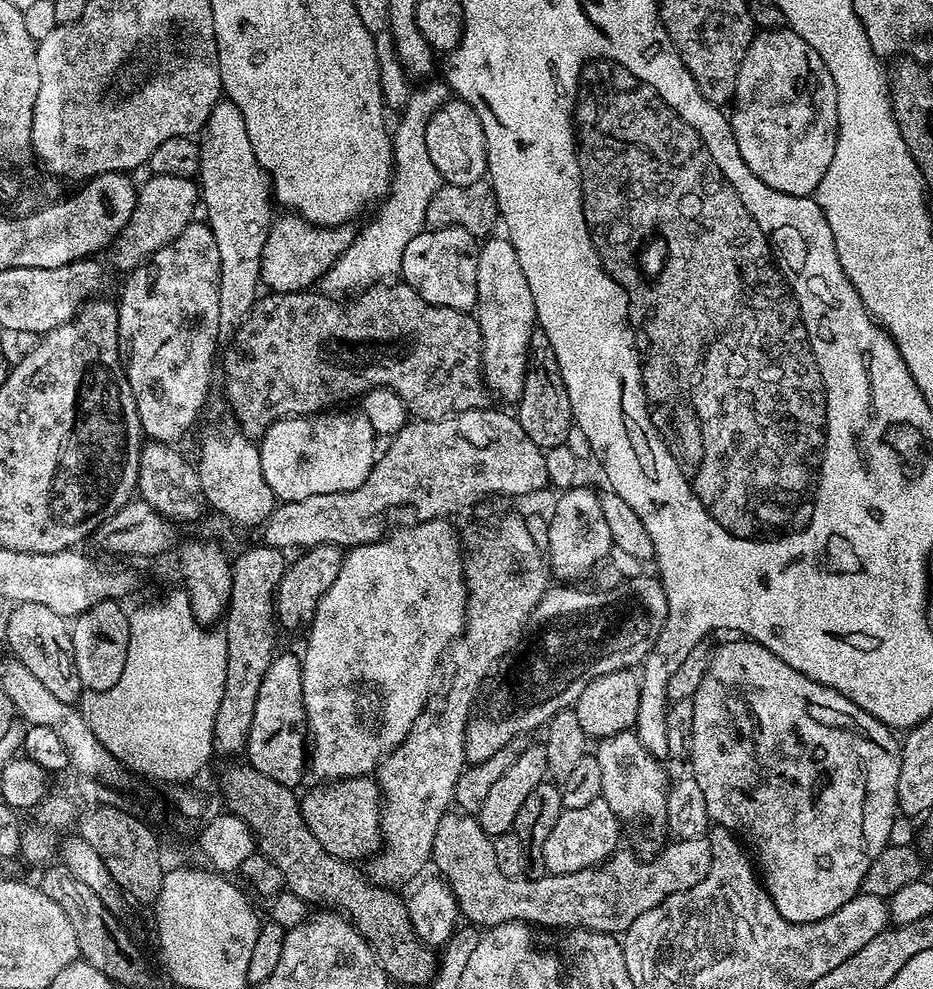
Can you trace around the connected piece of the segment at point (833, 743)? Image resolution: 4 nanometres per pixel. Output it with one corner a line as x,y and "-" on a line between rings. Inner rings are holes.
747,638
725,640
728,640
725,644
714,648
708,669
702,678
702,686
698,686
696,693
690,697
694,706
694,746
690,757
690,765
692,764
690,776
698,782
699,789
706,798
706,810
709,812
711,823
721,828
731,828
741,837
749,836
752,839
751,851
754,853
755,863
762,873
762,883
769,898
774,902
778,914
782,914
786,922
795,924
809,924
818,922
822,918
830,918
834,910
846,906
850,898
860,895
871,863
882,854
893,839
892,827
896,824
896,816
898,817
896,799
901,741
892,737
895,736
893,729
878,722
878,718
866,714
866,710
858,707
853,700
838,694
838,690
830,686
822,686
806,678
806,674
794,670
794,666
786,666
782,658
770,654
770,650
766,650
766,646
762,646
757,640

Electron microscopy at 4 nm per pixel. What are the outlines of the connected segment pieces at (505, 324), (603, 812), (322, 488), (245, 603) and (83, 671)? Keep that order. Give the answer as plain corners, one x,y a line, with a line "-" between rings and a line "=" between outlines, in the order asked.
496,234
480,244
478,254
478,294
474,315
482,330
482,370
489,393
515,405
526,386
530,338
537,331
534,294
526,283
526,274
518,263
514,246
=
602,799
578,806
578,810
565,808
560,813
558,822
554,822
554,830
550,830
550,838
546,838
544,857
548,872
554,876
574,874
578,870
594,868
617,851
620,840
622,821
615,816
=
324,410
311,416
287,416
285,420
274,422
263,436
259,437
262,474
266,474
266,486
274,493
277,501
301,500
310,498
310,494
338,494
358,490
376,464
378,455
378,437
370,418
362,410
340,412
344,410
=
259,546
248,548
231,561
232,589
230,590
222,631
226,646
226,686
218,714
212,727
212,747
217,753
232,756
248,747
250,722
254,722
254,702
258,702
258,686
277,651
276,588
286,567
285,553
279,548
=
114,600
98,602
98,606
90,606
90,610
71,621
74,666
78,670
81,689
105,692
118,682
118,678
122,678
122,670
126,666
126,646
130,644
130,626
128,612
120,607

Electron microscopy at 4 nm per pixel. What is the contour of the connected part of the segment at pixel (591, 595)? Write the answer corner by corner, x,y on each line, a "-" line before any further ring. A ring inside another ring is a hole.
641,574
625,579
624,584
620,584
617,588
608,588
605,592
583,592
582,589
576,588
580,586
560,586
564,588
556,588
550,586
542,594
542,598
538,602
538,606
534,606
534,610
528,616
526,625
526,643
523,645
524,653
520,656
520,661
505,674
501,680
493,679
487,685
488,693
479,697
478,703
473,707
469,718
468,725
464,731
464,759
468,764
477,764
478,762
486,762
486,758
490,758
496,751
502,750
502,746
506,746
506,742
523,737
523,732
532,732
535,728
543,729
549,720
554,718
554,714
558,714
564,708
572,708
576,703
576,699
582,694
582,690
586,690
586,686
590,686
590,682
594,682
594,678
598,678
602,674
610,674
617,672
623,668
635,669
636,664
643,665
647,661
648,656
652,653
652,648
656,644
658,634
662,634
662,626
668,617
668,603
666,602
666,594
663,586
660,585
659,579
655,575
647,576

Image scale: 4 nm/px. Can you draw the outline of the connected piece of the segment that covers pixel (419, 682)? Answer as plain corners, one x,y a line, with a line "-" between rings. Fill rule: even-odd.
448,518
440,520
417,520
405,523
404,528
393,527
391,531
369,544
358,544
344,553
342,570
338,570
338,578
322,594
316,604
316,610
307,625
308,641
302,651
302,698
308,719
310,737
310,772
317,776
317,781
350,780
355,776
364,778
375,773
380,761
412,731
412,725
421,719
424,703
428,700
428,691
432,688
432,675
440,664
440,655
447,653
452,645
464,633
466,610
468,609
468,583
464,581
464,557
462,555
462,536

